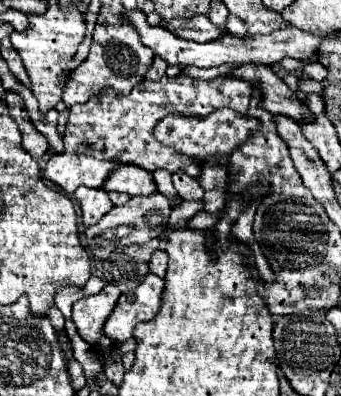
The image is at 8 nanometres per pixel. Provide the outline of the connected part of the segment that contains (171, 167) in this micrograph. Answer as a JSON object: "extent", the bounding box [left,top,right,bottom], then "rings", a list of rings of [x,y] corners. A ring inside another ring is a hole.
{"extent":[44,75,250,195],"rings":[[[178,75],[174,79],[162,77],[160,81],[144,79],[128,95],[106,89],[102,97],[94,97],[94,101],[69,108],[64,134],[64,153],[54,155],[46,163],[44,177],[70,195],[80,185],[94,189],[102,187],[112,169],[116,169],[116,165],[126,163],[138,165],[150,173],[154,173],[156,169],[166,169],[168,173],[176,173],[178,169],[182,169],[190,177],[198,179],[198,173],[202,171],[200,163],[182,153],[174,153],[174,149],[158,145],[154,137],[154,125],[162,117],[174,113],[182,113],[186,117],[208,117],[210,111],[218,107],[230,107],[246,115],[250,95],[250,85],[246,85],[246,81],[238,81],[236,77],[216,77],[212,81],[192,79],[186,75]]]}

